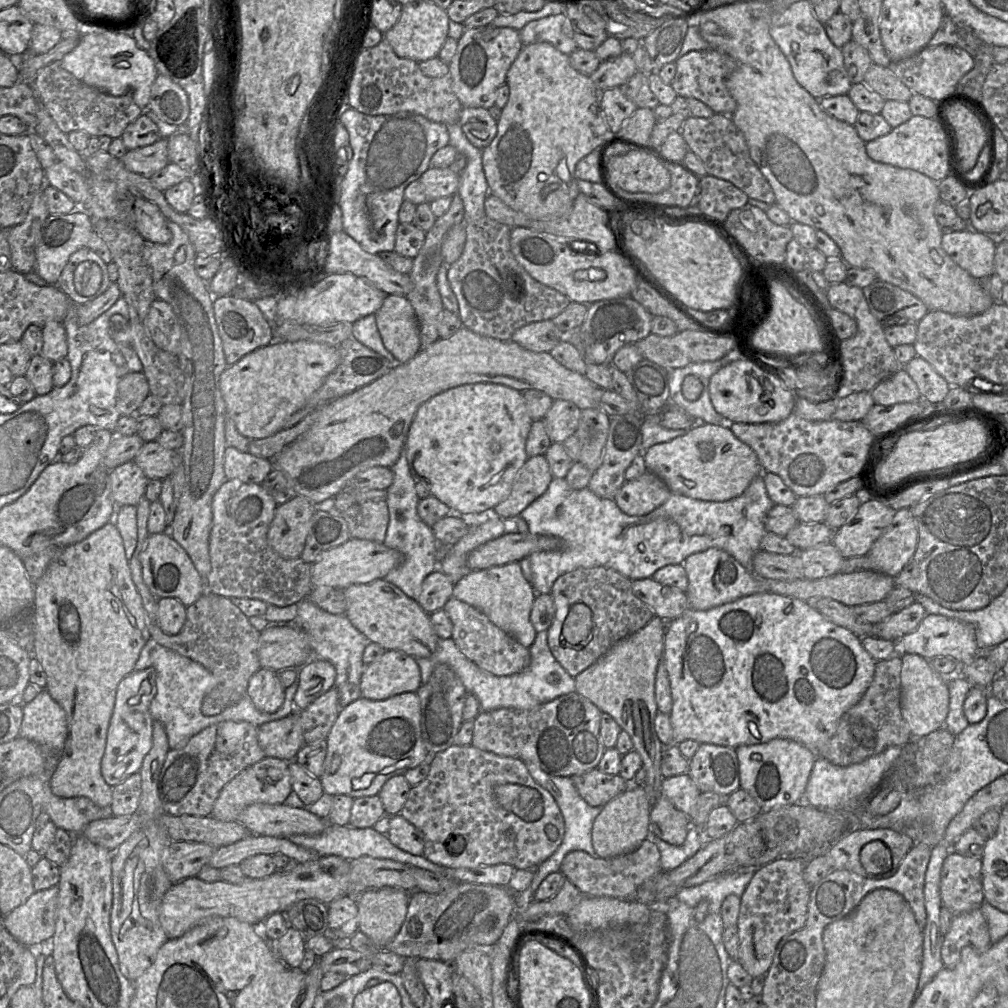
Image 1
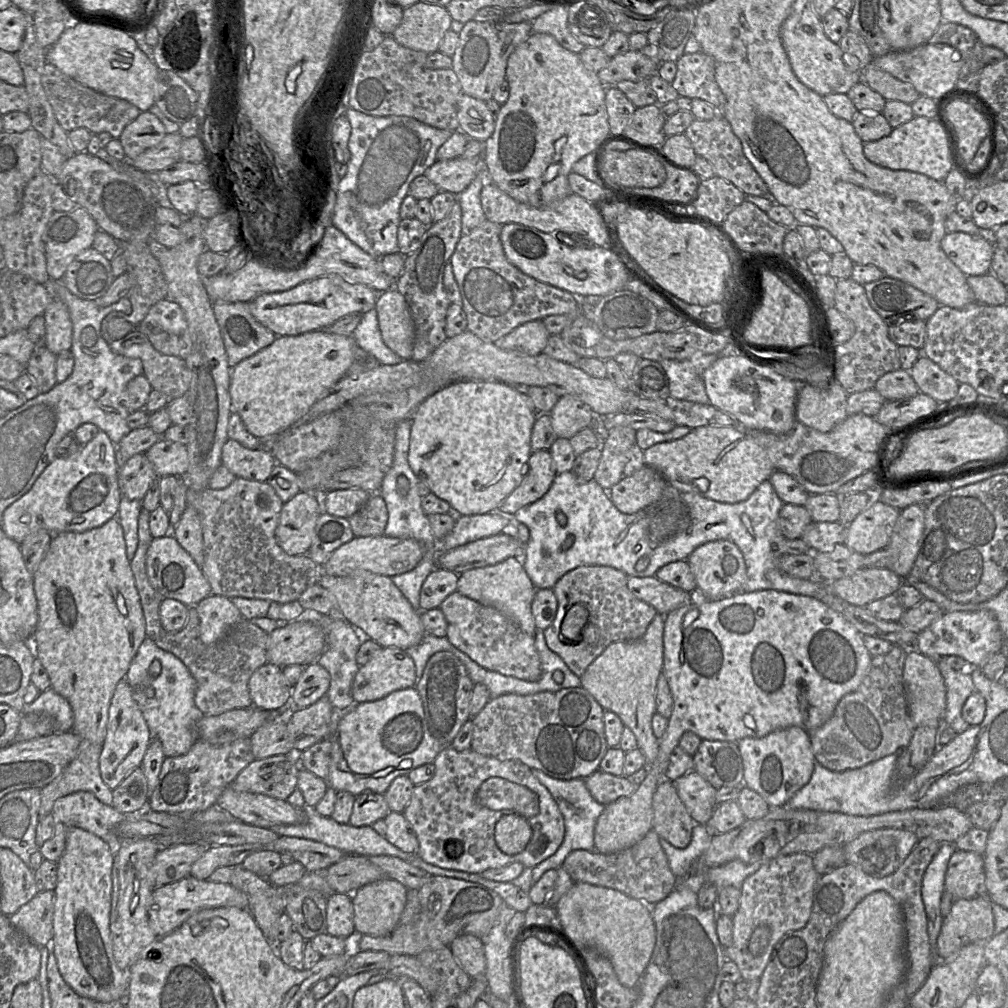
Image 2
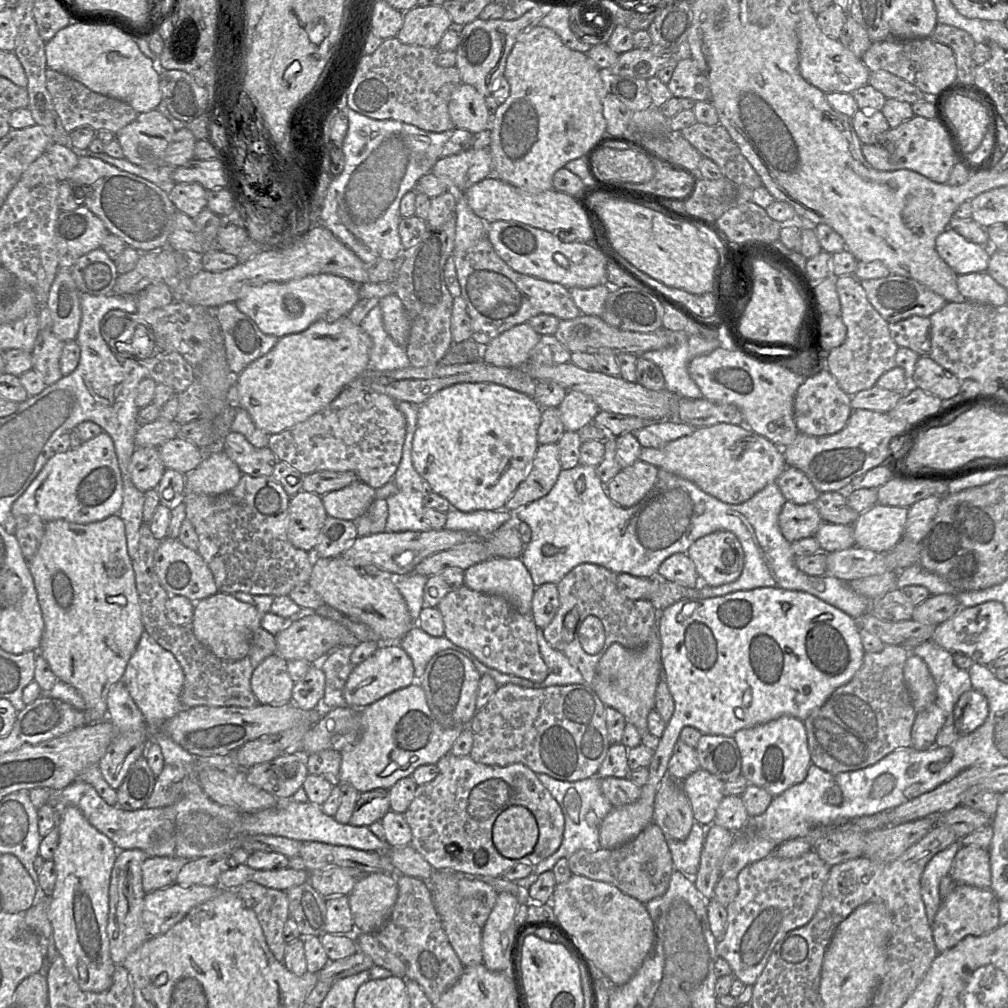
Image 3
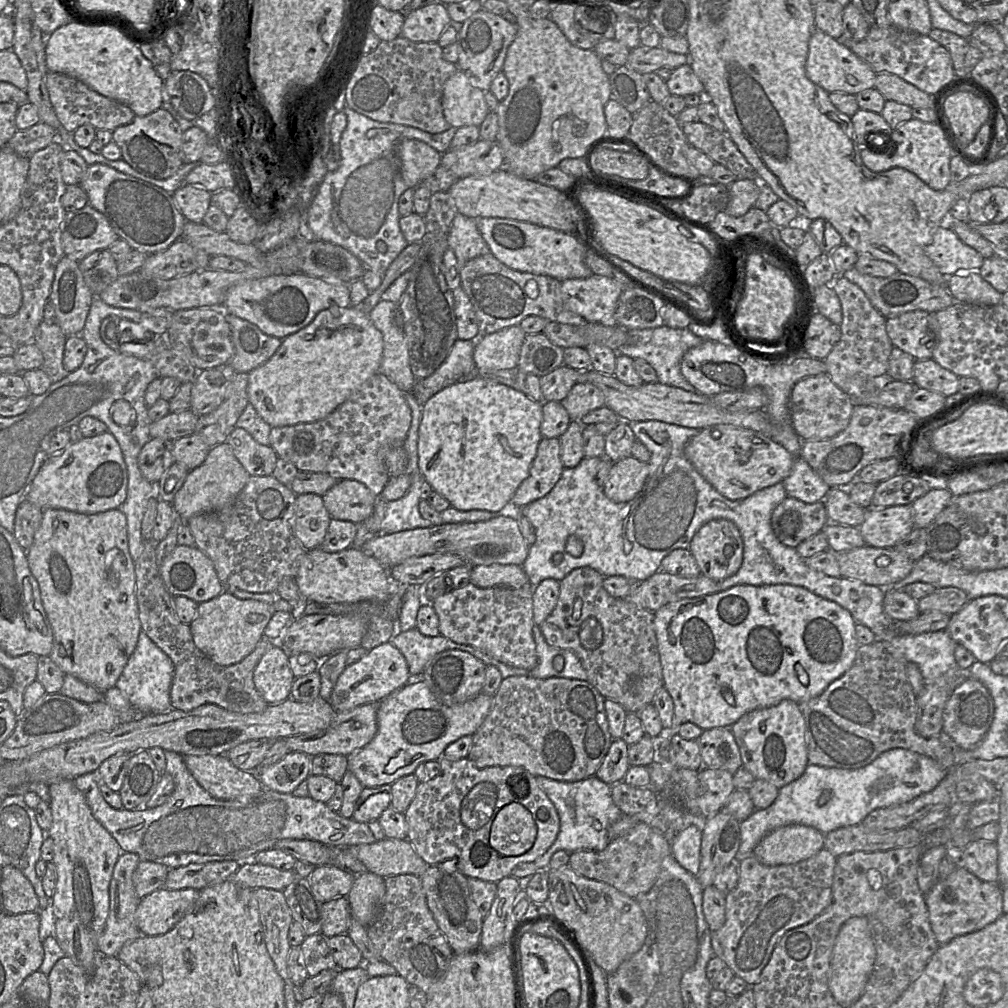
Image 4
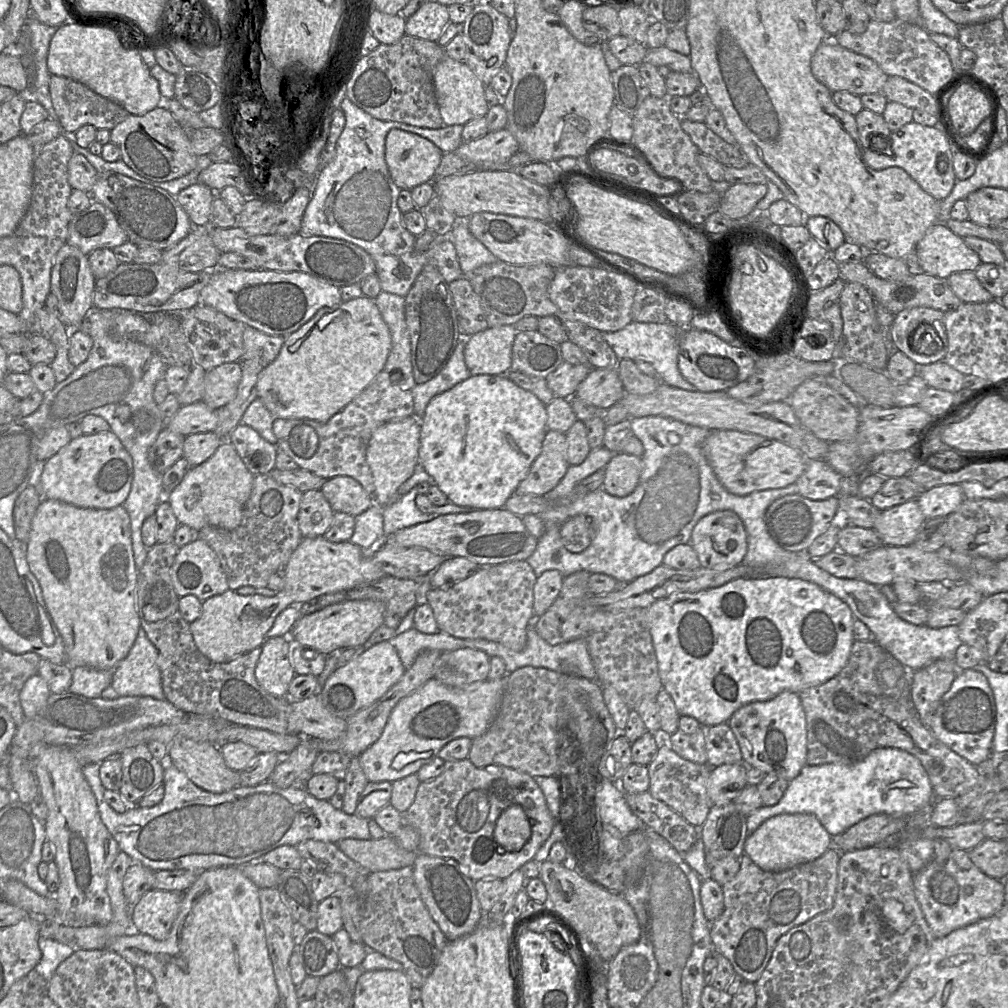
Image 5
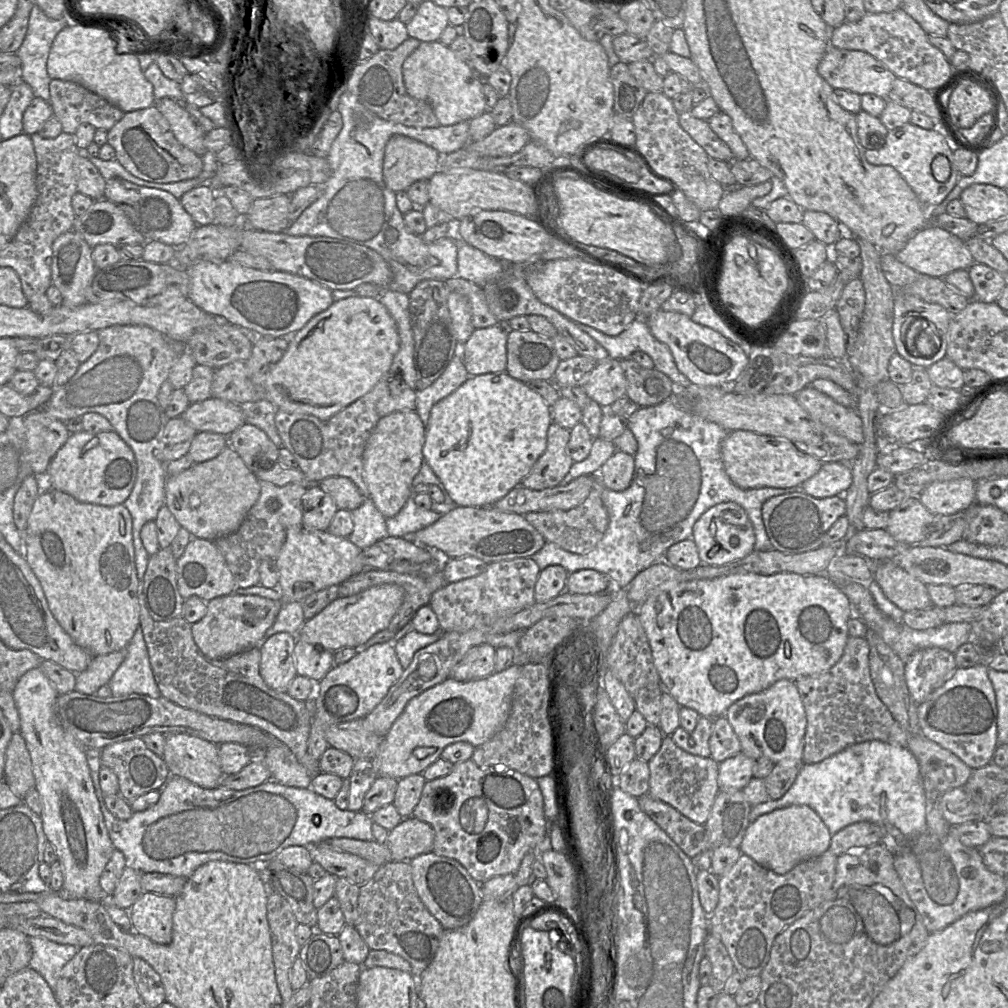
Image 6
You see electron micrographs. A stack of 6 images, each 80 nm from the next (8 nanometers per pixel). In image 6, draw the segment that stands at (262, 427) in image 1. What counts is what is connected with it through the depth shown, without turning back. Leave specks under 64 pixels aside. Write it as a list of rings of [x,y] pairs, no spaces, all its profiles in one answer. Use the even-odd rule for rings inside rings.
[[[353,296],[338,301],[312,317],[300,330],[289,337],[282,358],[270,365],[263,382],[265,399],[278,410],[309,414],[322,421],[369,392],[385,376],[399,350],[397,326],[378,298]]]

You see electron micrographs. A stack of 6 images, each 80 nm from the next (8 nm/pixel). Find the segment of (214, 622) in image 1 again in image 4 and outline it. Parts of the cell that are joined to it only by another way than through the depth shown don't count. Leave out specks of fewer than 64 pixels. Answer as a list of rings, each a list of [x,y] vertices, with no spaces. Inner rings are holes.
[[[144,540],[142,554],[135,561],[136,597],[142,630],[171,659],[174,666],[170,689],[172,708],[190,711],[204,704],[215,704],[241,714],[264,711],[269,704],[256,689],[254,669],[276,642],[263,637],[255,649],[240,662],[229,666],[215,663],[195,646],[190,624],[184,624],[178,619],[173,605],[174,596],[168,591],[159,572],[155,546],[153,540]]]

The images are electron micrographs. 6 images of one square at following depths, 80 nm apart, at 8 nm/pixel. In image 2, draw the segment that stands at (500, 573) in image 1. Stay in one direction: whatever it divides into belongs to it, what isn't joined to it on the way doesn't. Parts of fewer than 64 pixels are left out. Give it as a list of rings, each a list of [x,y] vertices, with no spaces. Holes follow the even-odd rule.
[[[510,557],[497,564],[467,570],[458,575],[457,591],[460,594],[482,605],[495,608],[523,632],[535,638],[537,628],[532,614],[532,602],[536,588],[517,558]]]

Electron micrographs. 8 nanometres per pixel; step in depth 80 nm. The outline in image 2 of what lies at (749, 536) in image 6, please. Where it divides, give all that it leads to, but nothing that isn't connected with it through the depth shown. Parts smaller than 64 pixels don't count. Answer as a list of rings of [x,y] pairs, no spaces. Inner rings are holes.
[[[717,540],[697,547],[686,559],[696,580],[697,594],[707,600],[720,600],[742,591],[747,581],[746,565],[738,546]]]

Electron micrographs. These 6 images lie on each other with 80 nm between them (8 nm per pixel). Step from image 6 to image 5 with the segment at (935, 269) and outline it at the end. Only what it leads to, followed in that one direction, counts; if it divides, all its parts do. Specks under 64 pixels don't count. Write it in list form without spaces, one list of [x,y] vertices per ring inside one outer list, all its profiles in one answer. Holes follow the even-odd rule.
[[[944,222],[934,224],[914,251],[914,265],[919,271],[944,279],[955,272],[974,272],[981,263],[978,254]]]

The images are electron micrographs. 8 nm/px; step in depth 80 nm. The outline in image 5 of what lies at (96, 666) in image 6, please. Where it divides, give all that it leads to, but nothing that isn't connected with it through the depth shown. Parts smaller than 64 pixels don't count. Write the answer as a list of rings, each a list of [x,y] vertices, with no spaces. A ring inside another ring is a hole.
[[[79,666],[72,669],[72,683],[68,692],[88,698],[101,696],[113,678],[113,669],[96,669],[88,666]]]

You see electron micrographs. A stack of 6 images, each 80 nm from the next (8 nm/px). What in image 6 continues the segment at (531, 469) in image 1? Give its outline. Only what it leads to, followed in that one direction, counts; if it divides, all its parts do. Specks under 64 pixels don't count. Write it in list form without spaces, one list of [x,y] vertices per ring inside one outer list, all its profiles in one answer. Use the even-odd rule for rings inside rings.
[[[552,421],[547,432],[546,450],[520,485],[543,490],[561,484],[574,463],[568,450],[569,440],[570,430]]]

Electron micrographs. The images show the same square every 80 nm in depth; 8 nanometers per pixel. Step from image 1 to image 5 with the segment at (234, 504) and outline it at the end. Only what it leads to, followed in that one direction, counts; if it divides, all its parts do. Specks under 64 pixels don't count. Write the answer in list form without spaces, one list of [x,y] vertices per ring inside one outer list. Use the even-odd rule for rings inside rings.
[[[269,474],[256,475],[250,497],[243,507],[241,523],[237,528],[226,530],[206,526],[197,531],[196,537],[204,540],[218,556],[221,567],[227,576],[230,590],[237,590],[244,586],[267,587],[270,575],[286,566],[292,553],[303,539],[298,526],[302,494],[294,487],[277,483]]]

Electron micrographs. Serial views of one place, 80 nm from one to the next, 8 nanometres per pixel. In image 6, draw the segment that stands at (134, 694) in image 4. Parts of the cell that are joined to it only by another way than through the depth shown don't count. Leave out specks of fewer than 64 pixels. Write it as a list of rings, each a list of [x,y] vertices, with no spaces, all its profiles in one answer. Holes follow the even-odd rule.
[[[141,626],[137,627],[126,647],[124,661],[117,668],[107,686],[111,689],[112,696],[131,693],[148,695],[153,698],[161,696],[150,665]]]

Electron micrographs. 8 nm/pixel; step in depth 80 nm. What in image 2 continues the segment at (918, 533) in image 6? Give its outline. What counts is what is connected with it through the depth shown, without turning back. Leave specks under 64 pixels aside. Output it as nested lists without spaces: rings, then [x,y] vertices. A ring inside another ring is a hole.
[[[878,499],[873,501],[848,524],[846,545],[852,551],[868,555],[888,546],[894,525],[901,510]]]

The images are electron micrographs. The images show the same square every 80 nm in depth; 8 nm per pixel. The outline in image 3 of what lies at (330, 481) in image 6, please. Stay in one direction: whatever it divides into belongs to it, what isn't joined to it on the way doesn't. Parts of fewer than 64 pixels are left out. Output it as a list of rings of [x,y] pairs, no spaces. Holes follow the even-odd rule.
[[[358,480],[349,486],[323,495],[322,503],[328,516],[356,521],[376,499],[376,490]]]

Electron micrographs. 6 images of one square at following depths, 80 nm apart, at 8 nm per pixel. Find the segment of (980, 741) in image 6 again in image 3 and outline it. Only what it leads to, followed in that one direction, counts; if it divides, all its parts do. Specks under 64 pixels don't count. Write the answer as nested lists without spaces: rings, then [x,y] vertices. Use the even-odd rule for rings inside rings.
[[[972,688],[959,697],[953,710],[953,724],[960,734],[969,734],[985,722],[988,714],[986,696]]]

